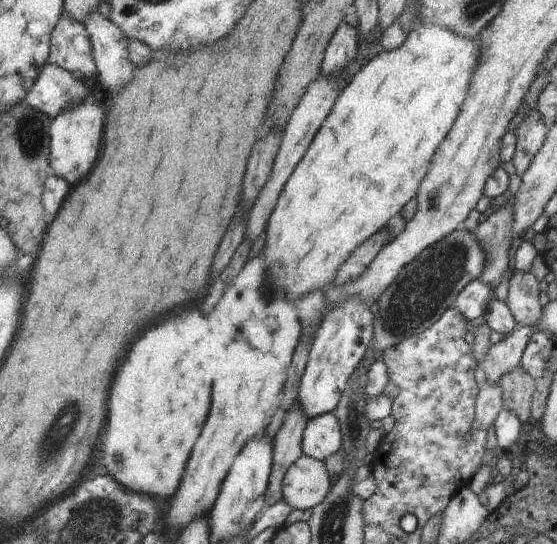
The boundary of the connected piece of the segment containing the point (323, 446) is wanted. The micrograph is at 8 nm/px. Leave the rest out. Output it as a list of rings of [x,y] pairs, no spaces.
[[[332,413],[310,418],[303,431],[303,453],[323,462],[342,447],[341,425]]]

